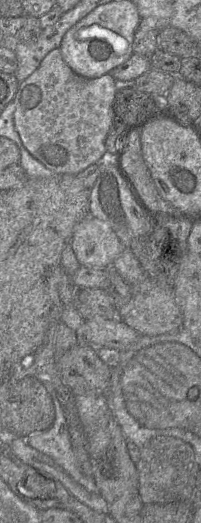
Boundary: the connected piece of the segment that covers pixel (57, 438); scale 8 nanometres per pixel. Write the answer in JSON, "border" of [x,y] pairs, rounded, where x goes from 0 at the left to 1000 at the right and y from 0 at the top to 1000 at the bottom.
{"border":[[[204,717],[199,728],[259,761],[274,801],[239,822],[169,826],[119,839],[159,857],[254,874],[368,920],[408,927],[428,937],[493,943],[463,910],[418,908],[383,887],[323,788],[264,734],[239,727],[239,719]]]}

